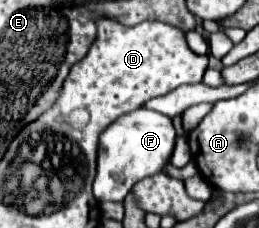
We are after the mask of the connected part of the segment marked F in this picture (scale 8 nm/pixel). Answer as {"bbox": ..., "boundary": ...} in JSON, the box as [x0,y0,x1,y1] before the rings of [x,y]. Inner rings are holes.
{"bbox":[94,108,176,202],"boundary":[[[138,108],[122,114],[110,124],[98,140],[98,174],[94,180],[94,196],[100,202],[122,202],[136,182],[164,170],[164,164],[172,156],[176,132],[172,120],[160,112]]]}

